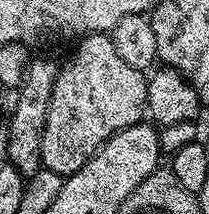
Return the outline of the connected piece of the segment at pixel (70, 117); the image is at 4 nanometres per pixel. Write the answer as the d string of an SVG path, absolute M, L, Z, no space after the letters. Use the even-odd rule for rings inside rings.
M103 32L101 34L88 34L81 39L82 42L74 50L74 55L67 60L66 63L61 63L58 76L54 80L54 87L52 88L52 100L48 104L48 120L44 124L44 136L40 144L40 152L42 153L42 165L47 170L56 172L63 176L69 176L76 173L80 168L84 168L84 164L89 158L101 148L106 141L112 137L116 132L120 132L129 126L135 126L137 122L143 121L146 114L146 84L148 81L147 75L143 71L132 68L132 64L127 64L123 57L116 52L116 44L113 37L109 33Z

